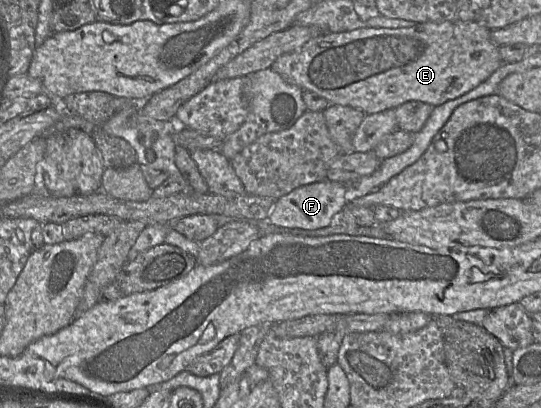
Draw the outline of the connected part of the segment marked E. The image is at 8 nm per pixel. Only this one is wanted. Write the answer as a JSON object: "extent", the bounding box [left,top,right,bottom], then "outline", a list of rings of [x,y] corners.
{"extent":[271,21,502,114],"outline":[[[427,21],[403,28],[362,27],[343,32],[324,32],[306,42],[300,49],[279,56],[271,68],[280,74],[287,82],[299,86],[302,90],[310,90],[324,97],[329,104],[350,106],[367,114],[374,114],[394,109],[407,101],[421,101],[438,106],[446,101],[456,99],[485,81],[498,67],[502,65],[497,46],[490,38],[491,30],[474,21]]]}

